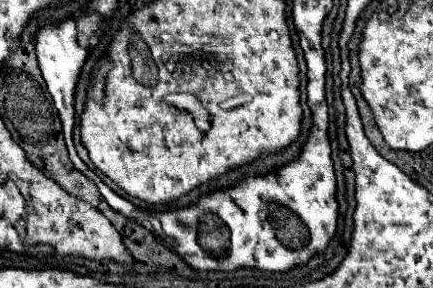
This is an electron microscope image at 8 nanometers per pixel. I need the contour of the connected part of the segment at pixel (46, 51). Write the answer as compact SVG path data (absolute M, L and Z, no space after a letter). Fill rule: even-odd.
M65 19L65 21L59 23L59 25L45 25L45 27L37 33L37 37L35 37L35 41L37 41L37 47L35 47L35 49L37 49L37 59L39 59L39 67L41 67L43 79L45 79L45 83L47 83L47 89L49 89L49 93L51 93L51 97L53 97L53 101L55 101L55 107L57 107L57 111L59 111L59 117L61 117L61 121L63 121L63 133L65 133L67 149L69 149L69 159L73 161L75 169L79 169L85 177L89 177L89 179L97 185L99 193L103 195L103 199L109 203L111 209L115 209L117 213L129 217L131 211L133 211L133 203L127 201L125 197L117 195L113 189L109 189L109 187L79 159L79 155L77 155L77 151L75 151L75 147L73 147L73 137L71 137L71 135L73 135L73 127L75 127L75 89L77 89L77 81L79 81L79 77L81 77L81 71L83 71L83 65L85 65L87 57L91 55L91 51L95 49L95 45L99 43L99 39L101 39L101 37L81 37L81 35L77 33L75 21Z

